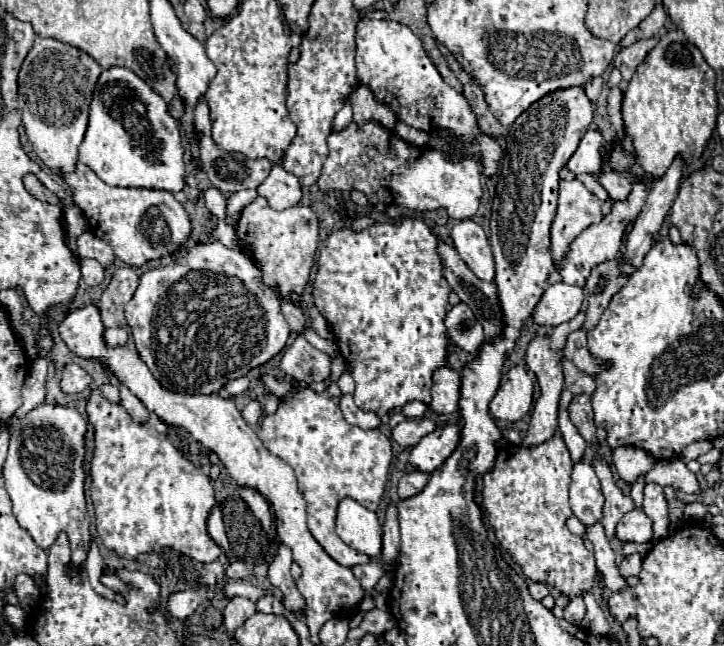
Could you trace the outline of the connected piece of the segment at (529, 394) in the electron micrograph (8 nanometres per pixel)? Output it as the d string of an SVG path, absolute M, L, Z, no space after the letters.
M512 365L500 381L500 387L490 401L490 413L496 419L520 421L532 407L534 381L524 365Z

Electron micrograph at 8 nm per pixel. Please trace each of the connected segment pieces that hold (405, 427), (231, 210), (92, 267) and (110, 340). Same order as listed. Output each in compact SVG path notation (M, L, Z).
M428 417L422 419L406 419L402 423L398 423L392 429L392 439L402 445L402 447L414 447L424 435L432 433L436 429L436 423Z
M244 189L244 191L232 193L232 195L226 199L226 213L228 213L228 215L232 217L232 221L234 221L234 215L240 215L242 209L244 209L248 203L252 203L256 197L258 197L258 195L256 195L256 191L252 191L252 189Z
M80 259L82 265L82 279L90 287L98 287L104 281L104 267L96 259Z
M104 329L104 343L106 343L108 347L126 345L126 341L128 341L126 329Z

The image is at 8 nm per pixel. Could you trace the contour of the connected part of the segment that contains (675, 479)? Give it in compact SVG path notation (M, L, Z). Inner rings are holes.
M666 459L658 461L656 467L646 475L648 483L658 485L672 485L674 489L680 489L684 493L698 493L698 481L696 475L686 467L682 459Z

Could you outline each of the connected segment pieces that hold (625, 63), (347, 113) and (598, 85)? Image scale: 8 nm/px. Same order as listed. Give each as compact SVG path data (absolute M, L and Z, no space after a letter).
M658 37L652 39L644 39L644 41L636 41L630 47L622 47L618 49L616 57L614 57L614 67L622 73L624 81L630 81L636 67L642 63L642 59L646 57L646 53L658 43Z
M346 99L346 105L342 107L342 111L336 115L336 119L334 119L334 133L340 133L340 131L344 131L348 125L350 125L350 121L352 121L352 105L350 103L350 99Z
M592 77L588 83L586 83L586 93L590 95L592 103L598 101L598 95L602 91L602 83L604 83L604 77Z

